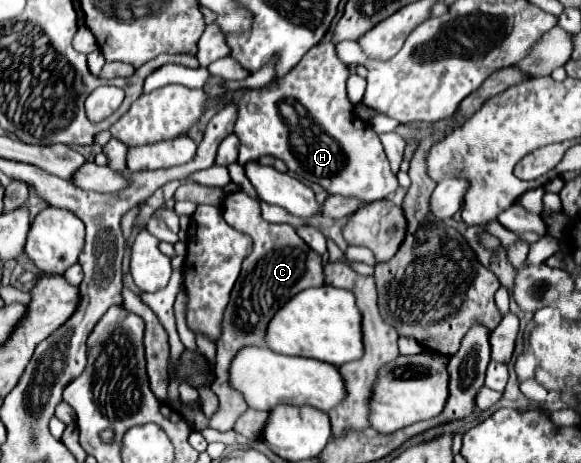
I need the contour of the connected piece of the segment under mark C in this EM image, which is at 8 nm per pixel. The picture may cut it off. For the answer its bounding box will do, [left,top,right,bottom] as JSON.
[209,191,325,431]

